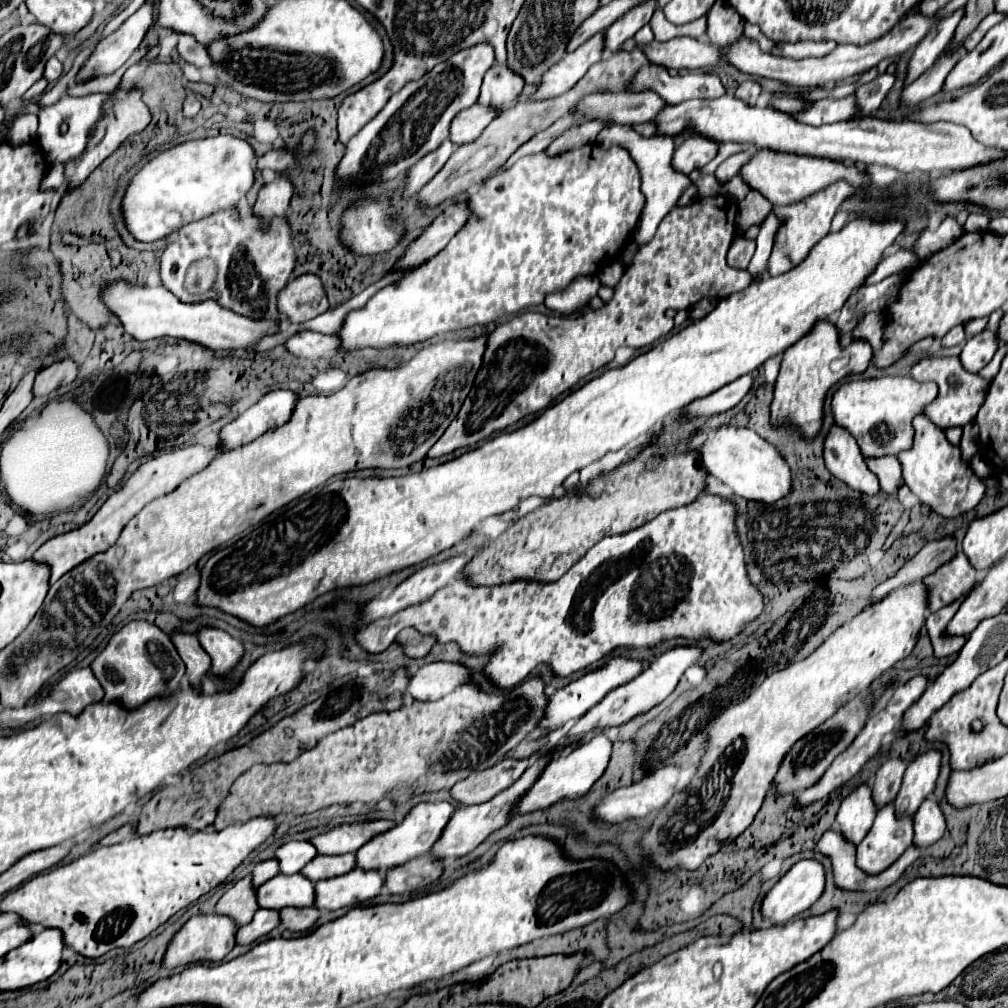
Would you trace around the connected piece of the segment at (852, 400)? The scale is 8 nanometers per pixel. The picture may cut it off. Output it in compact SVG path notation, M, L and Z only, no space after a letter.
M876 377L850 381L832 395L834 421L848 429L858 441L864 457L898 455L912 445L912 419L938 395L934 383L918 383L912 377Z

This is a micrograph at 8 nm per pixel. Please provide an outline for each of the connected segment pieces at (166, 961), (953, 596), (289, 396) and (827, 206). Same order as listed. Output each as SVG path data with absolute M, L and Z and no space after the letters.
M210 913L210 915L190 917L176 931L176 935L170 939L166 953L164 953L164 959L162 959L162 967L164 969L176 969L176 967L188 965L192 961L222 961L232 951L232 947L236 945L234 933L236 933L236 923L226 915Z
M958 551L950 563L928 575L924 583L930 589L930 609L938 611L970 593L976 583L976 569L970 565L968 557Z
M276 389L266 393L258 403L246 409L238 419L230 421L218 433L220 449L236 449L260 437L266 431L272 431L290 419L296 395L286 389Z
M840 181L840 183L834 183L834 185L814 193L812 197L808 197L804 201L798 201L794 205L786 205L786 207L776 207L776 213L782 219L782 227L778 229L776 239L774 239L774 249L772 249L772 255L770 255L770 261L768 261L768 273L770 275L780 275L784 271L790 271L798 263L802 263L802 259L808 255L808 251L822 237L826 237L830 233L830 221L832 221L836 209L852 193L854 193L854 189L848 183Z

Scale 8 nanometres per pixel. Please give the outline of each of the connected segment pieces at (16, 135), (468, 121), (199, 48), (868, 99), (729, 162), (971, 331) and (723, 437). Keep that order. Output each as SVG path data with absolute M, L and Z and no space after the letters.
M20 115L14 121L6 139L14 145L22 145L22 143L28 143L28 141L34 141L36 131L38 131L38 117L36 115Z
M472 105L470 109L464 109L462 113L458 113L458 117L454 117L452 125L450 125L450 141L454 143L454 147L464 145L468 141L474 141L480 137L480 133L486 129L486 125L496 117L496 113L488 107L482 105Z
M178 33L178 53L184 61L194 65L210 65L210 57L202 43L198 43L192 35Z
M882 73L874 81L864 83L854 91L852 97L854 97L854 101L858 101L858 109L862 109L862 119L866 117L866 113L872 113L874 109L878 109L882 105L884 97L892 85L894 85L894 75Z
M740 151L740 153L728 157L728 159L716 169L716 179L718 179L720 183L730 181L730 179L740 171L740 167L746 165L746 163L752 159L752 155L754 155L752 151Z
M980 317L980 319L970 319L970 321L966 321L966 323L964 323L966 335L972 337L972 335L980 333L980 331L986 327L986 323L988 323L988 317Z
M722 425L714 437L704 441L698 449L700 461L710 475L728 485L736 495L762 503L774 503L790 491L790 467L780 453L748 427Z

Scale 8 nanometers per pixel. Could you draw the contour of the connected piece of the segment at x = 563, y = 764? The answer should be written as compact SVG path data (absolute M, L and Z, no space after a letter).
M602 731L602 733L596 733L590 741L576 747L574 751L562 753L560 757L556 757L556 761L550 761L550 765L542 769L542 773L538 775L530 791L518 799L518 805L514 805L514 815L530 813L536 809L546 809L554 805L556 801L560 801L562 797L574 799L574 797L584 795L594 785L594 781L604 773L608 759L610 759L610 751L612 751L612 741L606 737L606 731Z

